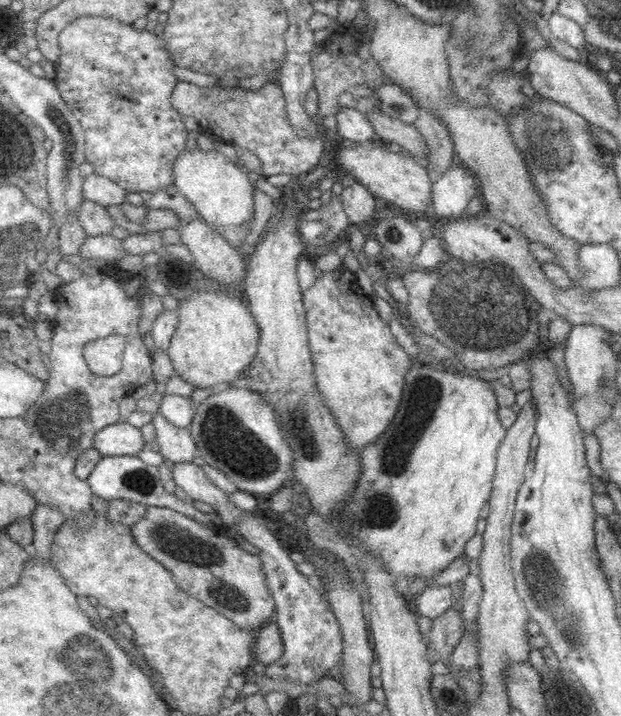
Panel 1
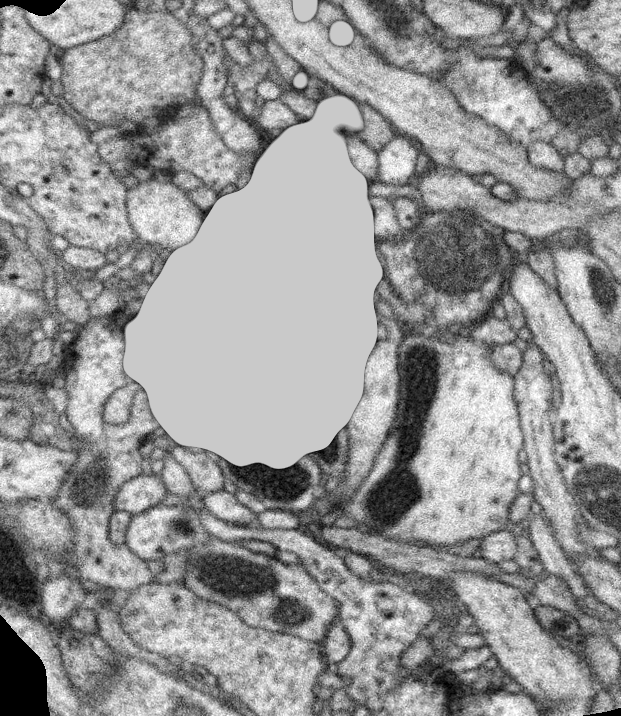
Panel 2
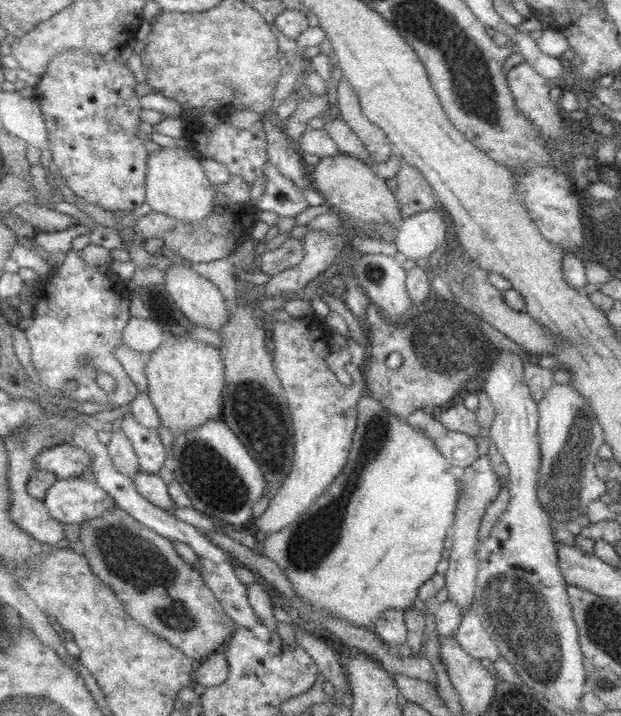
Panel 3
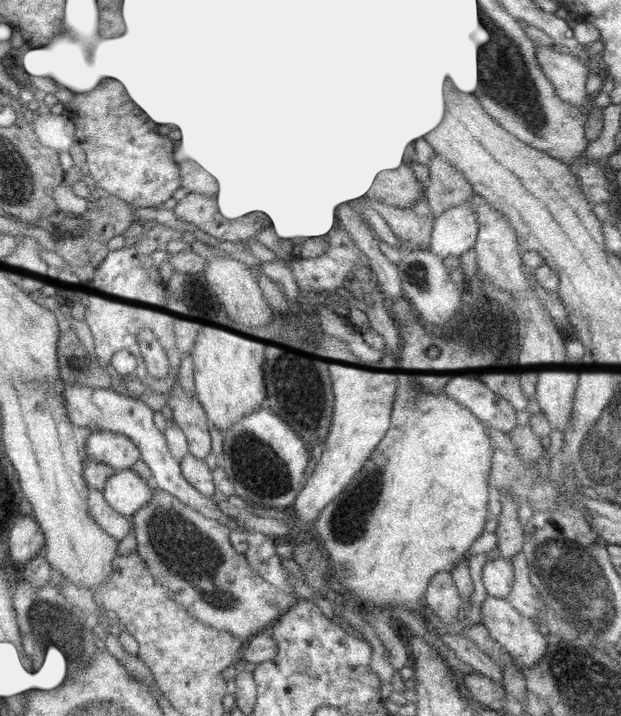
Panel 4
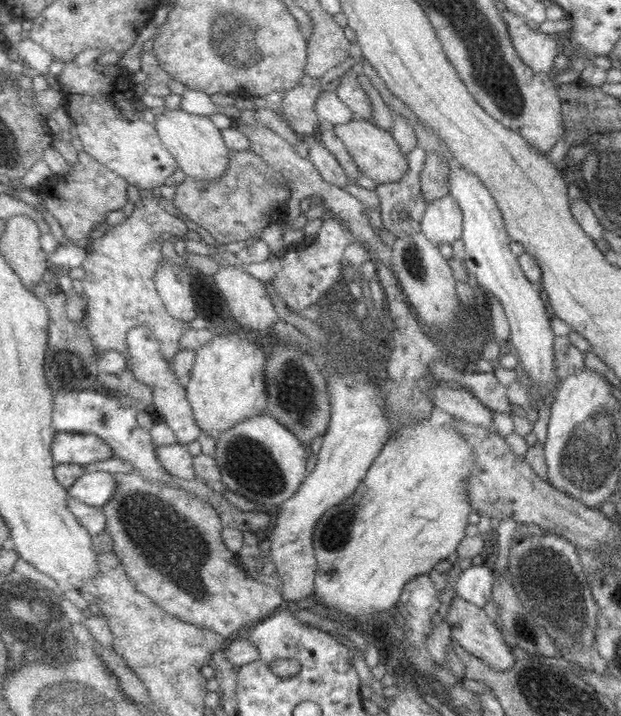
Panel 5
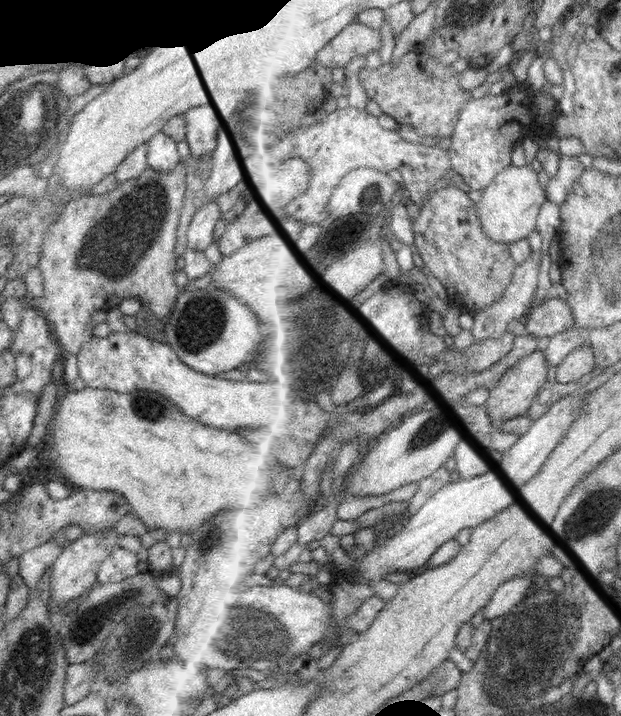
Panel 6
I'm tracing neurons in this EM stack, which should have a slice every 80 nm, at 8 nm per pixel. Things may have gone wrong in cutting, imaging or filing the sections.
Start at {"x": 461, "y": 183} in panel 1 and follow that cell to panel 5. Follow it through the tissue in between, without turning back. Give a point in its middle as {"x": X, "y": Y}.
{"x": 443, "y": 223}

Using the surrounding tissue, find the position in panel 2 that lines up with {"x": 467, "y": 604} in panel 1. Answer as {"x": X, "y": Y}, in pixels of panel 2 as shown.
{"x": 540, "y": 537}

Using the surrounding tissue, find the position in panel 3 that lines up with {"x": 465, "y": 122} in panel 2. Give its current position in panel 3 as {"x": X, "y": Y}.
{"x": 509, "y": 218}

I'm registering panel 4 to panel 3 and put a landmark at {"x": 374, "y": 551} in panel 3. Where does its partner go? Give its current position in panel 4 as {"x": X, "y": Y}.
{"x": 419, "y": 513}

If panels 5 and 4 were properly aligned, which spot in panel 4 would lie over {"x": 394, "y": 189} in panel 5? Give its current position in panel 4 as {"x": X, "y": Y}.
{"x": 398, "y": 208}

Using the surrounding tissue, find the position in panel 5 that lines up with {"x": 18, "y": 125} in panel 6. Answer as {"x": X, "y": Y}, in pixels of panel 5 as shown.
{"x": 31, "y": 625}

